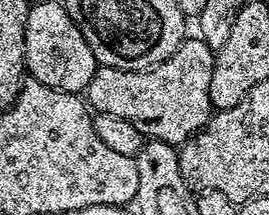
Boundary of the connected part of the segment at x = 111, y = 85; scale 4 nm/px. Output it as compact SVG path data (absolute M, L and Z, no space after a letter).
M189 37L171 58L143 71L124 71L114 67L98 66L87 88L88 106L94 112L123 117L123 121L131 121L131 125L135 125L135 129L139 129L141 134L149 139L158 139L174 145L188 144L202 127L209 126L209 120L215 114L211 101L214 58L215 51L208 47L200 37Z

